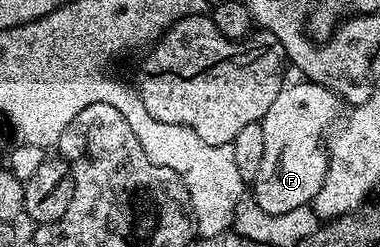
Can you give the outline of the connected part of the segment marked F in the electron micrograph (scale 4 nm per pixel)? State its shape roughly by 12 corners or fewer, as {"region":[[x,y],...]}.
{"region":[[318,82],[283,85],[261,121],[252,197],[269,214],[310,206],[322,133],[338,110]]}

